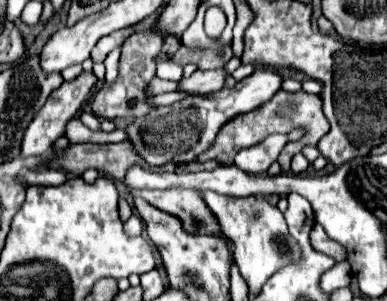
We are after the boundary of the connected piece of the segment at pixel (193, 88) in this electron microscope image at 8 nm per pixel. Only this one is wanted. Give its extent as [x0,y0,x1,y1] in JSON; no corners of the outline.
[178,69,224,95]

